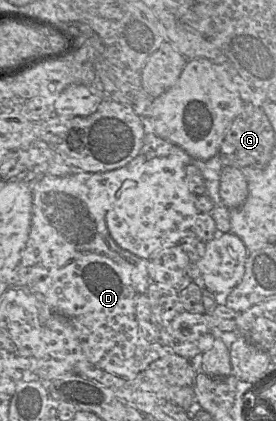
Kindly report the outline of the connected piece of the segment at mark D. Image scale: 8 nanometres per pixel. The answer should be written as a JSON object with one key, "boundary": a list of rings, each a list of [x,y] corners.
{"boundary":[[[139,154],[127,165],[107,172],[75,172],[67,176],[43,176],[30,185],[32,194],[31,223],[28,238],[22,251],[19,266],[29,268],[29,280],[26,289],[38,302],[44,303],[55,313],[69,318],[79,330],[81,349],[91,364],[131,383],[137,383],[139,388],[153,391],[167,400],[176,401],[178,405],[188,405],[193,400],[193,384],[198,372],[198,362],[190,361],[172,351],[159,342],[160,326],[155,322],[147,297],[148,286],[151,282],[147,279],[148,260],[159,251],[177,245],[179,239],[192,227],[199,213],[195,206],[195,194],[187,185],[186,165],[177,158],[154,157],[147,158]]]}

